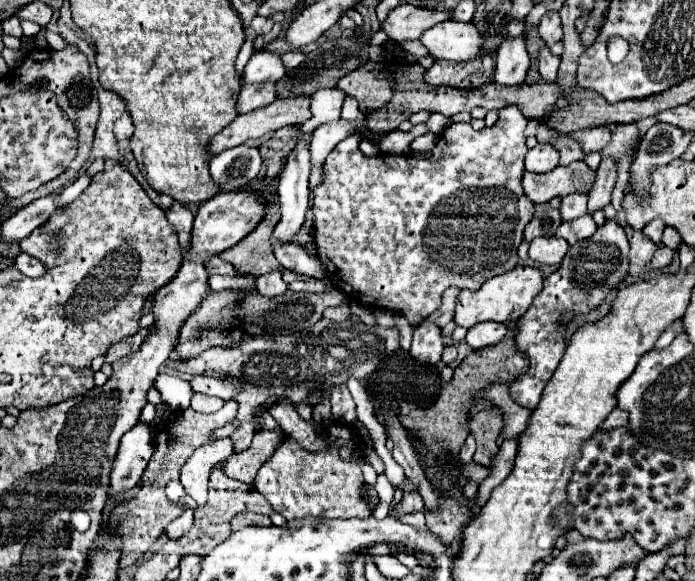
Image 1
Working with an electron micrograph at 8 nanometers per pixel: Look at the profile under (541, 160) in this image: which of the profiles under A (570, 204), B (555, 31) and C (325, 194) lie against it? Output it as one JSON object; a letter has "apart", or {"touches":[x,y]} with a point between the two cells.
{"A":"apart","B":"apart","C":{"touches":[524,159]}}

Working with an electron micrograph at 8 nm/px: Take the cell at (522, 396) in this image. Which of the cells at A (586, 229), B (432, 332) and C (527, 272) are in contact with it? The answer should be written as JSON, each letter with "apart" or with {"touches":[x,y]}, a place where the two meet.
{"A":{"touches":[585,238]},"B":"apart","C":{"touches":[532,300]}}

